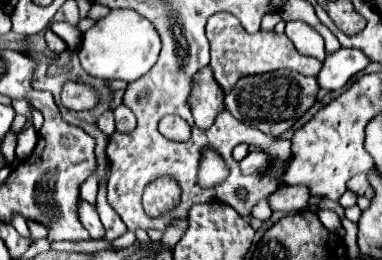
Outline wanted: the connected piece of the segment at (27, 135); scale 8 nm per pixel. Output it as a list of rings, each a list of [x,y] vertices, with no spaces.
[[[28,126],[26,130],[22,130],[18,134],[18,144],[16,144],[16,156],[20,160],[26,160],[26,156],[30,156],[30,152],[34,150],[38,141],[38,132],[34,126]]]

